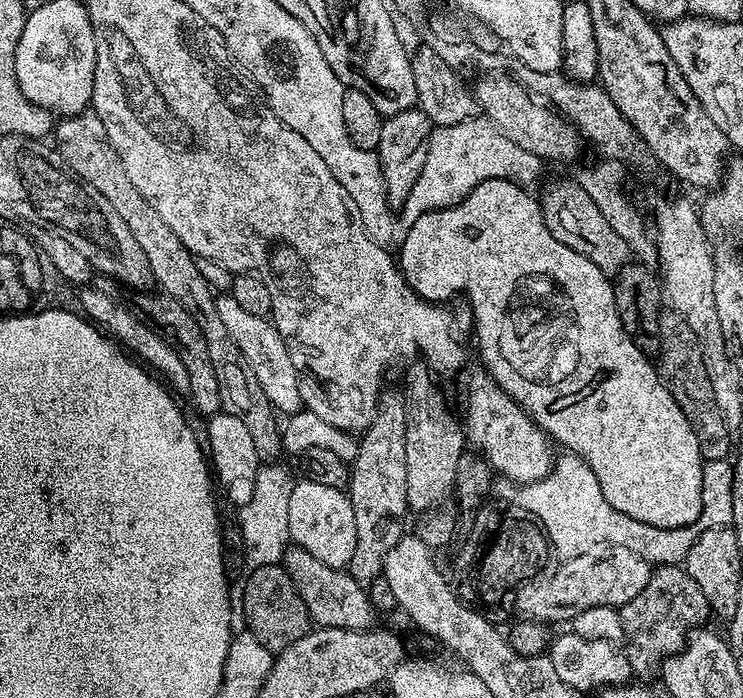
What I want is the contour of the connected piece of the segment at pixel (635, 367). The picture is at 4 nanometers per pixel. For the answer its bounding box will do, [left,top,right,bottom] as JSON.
[398,180,705,528]

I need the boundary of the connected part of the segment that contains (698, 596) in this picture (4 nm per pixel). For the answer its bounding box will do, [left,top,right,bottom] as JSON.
[619,564,710,682]

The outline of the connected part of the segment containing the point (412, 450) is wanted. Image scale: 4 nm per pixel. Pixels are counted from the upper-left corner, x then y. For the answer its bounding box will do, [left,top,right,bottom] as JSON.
[406,363,466,513]

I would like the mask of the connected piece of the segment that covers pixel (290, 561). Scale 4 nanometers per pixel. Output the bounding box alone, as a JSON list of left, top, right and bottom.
[282,546,378,630]

